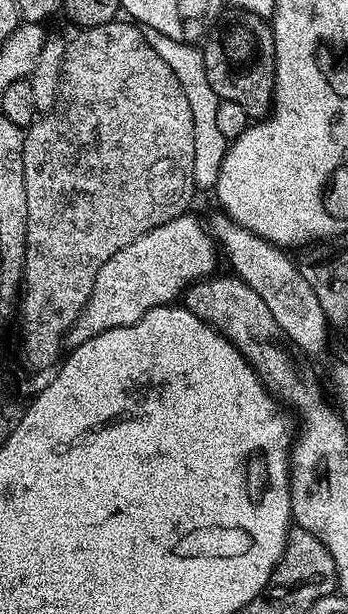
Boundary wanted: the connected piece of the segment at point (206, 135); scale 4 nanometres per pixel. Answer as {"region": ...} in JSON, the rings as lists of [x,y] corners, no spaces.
{"region":[[[144,28],[147,41],[167,65],[171,65],[171,73],[179,77],[179,85],[183,85],[183,93],[187,97],[187,105],[191,105],[191,121],[195,121],[195,161],[193,162],[193,185],[198,192],[216,188],[219,169],[223,165],[223,157],[227,150],[227,141],[223,132],[217,128],[215,109],[219,109],[221,100],[217,98],[215,89],[211,89],[211,81],[207,81],[205,68],[205,52],[200,46],[177,41],[167,37],[167,33],[159,33],[159,29]]]}

